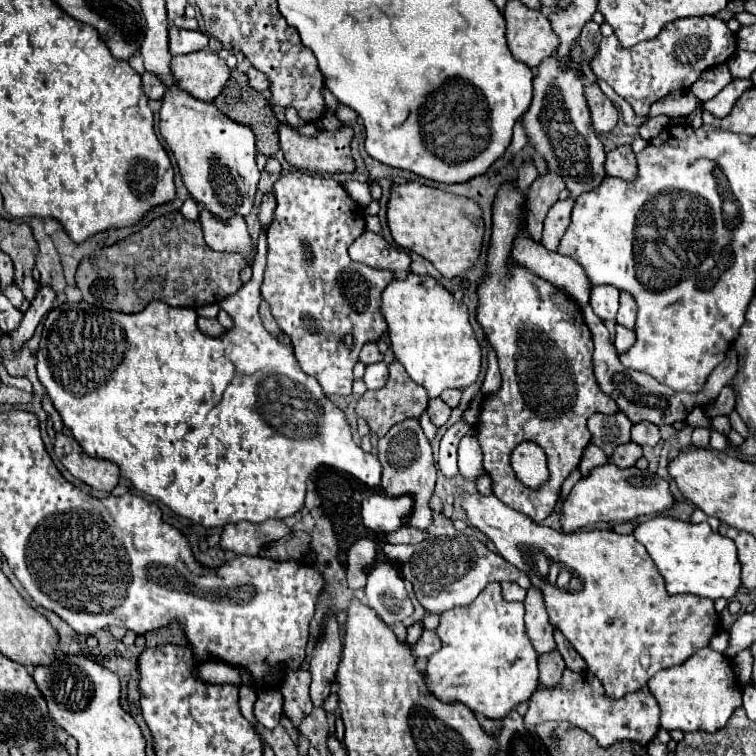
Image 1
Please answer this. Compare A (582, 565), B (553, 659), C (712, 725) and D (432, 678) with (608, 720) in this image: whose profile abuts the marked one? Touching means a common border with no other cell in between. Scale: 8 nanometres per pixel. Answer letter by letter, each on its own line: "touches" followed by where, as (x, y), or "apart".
A: touches (605, 692)
B: touches (556, 683)
C: touches (657, 704)
D: touches (532, 693)

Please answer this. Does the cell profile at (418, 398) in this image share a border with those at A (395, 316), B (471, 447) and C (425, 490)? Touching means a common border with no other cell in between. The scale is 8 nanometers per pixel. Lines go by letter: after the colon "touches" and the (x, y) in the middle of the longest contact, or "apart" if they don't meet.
A: touches (412, 379)
B: apart
C: touches (398, 423)

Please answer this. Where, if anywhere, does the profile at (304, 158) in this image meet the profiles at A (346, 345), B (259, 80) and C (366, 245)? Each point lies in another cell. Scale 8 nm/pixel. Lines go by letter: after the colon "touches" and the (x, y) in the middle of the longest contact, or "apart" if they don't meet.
A: touches (312, 173)
B: apart
C: apart

